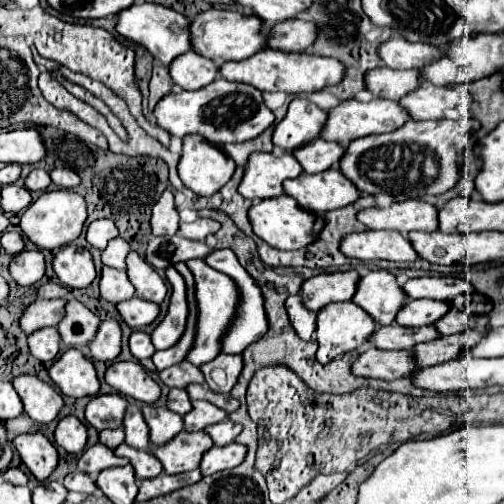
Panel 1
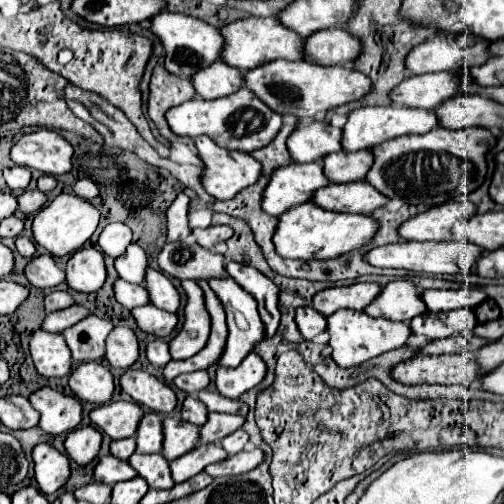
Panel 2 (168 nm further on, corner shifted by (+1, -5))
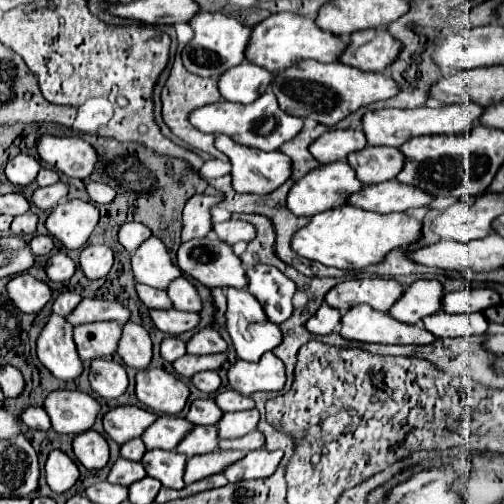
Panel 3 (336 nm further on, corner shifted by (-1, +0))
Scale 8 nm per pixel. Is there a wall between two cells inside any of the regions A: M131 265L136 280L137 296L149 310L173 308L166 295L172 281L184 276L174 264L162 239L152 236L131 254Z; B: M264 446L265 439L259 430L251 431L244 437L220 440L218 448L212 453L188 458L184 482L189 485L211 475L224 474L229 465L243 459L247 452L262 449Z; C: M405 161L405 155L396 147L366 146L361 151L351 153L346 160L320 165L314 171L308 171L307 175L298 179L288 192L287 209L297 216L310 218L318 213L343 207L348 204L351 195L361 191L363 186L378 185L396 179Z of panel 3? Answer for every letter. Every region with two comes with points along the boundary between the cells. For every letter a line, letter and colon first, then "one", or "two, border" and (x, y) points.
A: two, border (136, 284), (141, 282), (165, 290)
B: two, border (218, 448), (240, 449), (245, 453)
C: two, border (346, 159), (355, 172), (364, 185)

